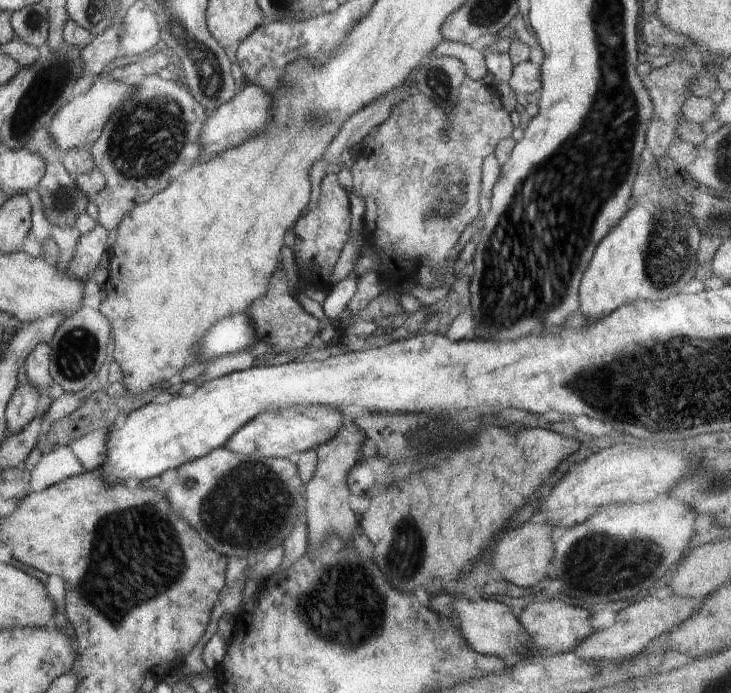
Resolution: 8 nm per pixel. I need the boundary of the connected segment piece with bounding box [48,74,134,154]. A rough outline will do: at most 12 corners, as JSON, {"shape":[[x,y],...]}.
{"shape":[[95,80],[48,126],[62,154],[90,148],[133,86]]}

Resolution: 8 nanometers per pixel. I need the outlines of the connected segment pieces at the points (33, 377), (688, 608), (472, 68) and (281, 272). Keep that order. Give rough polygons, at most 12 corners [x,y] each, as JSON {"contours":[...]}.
{"contours":[[[40,345],[24,365],[40,396],[54,384],[49,373],[51,346]],[[642,595],[573,650],[592,662],[636,656],[702,602]],[[441,41],[430,58],[454,57],[467,76],[482,81],[489,71],[485,52],[471,45]],[[282,266],[249,306],[258,341],[306,351],[320,321],[288,286]]]}

